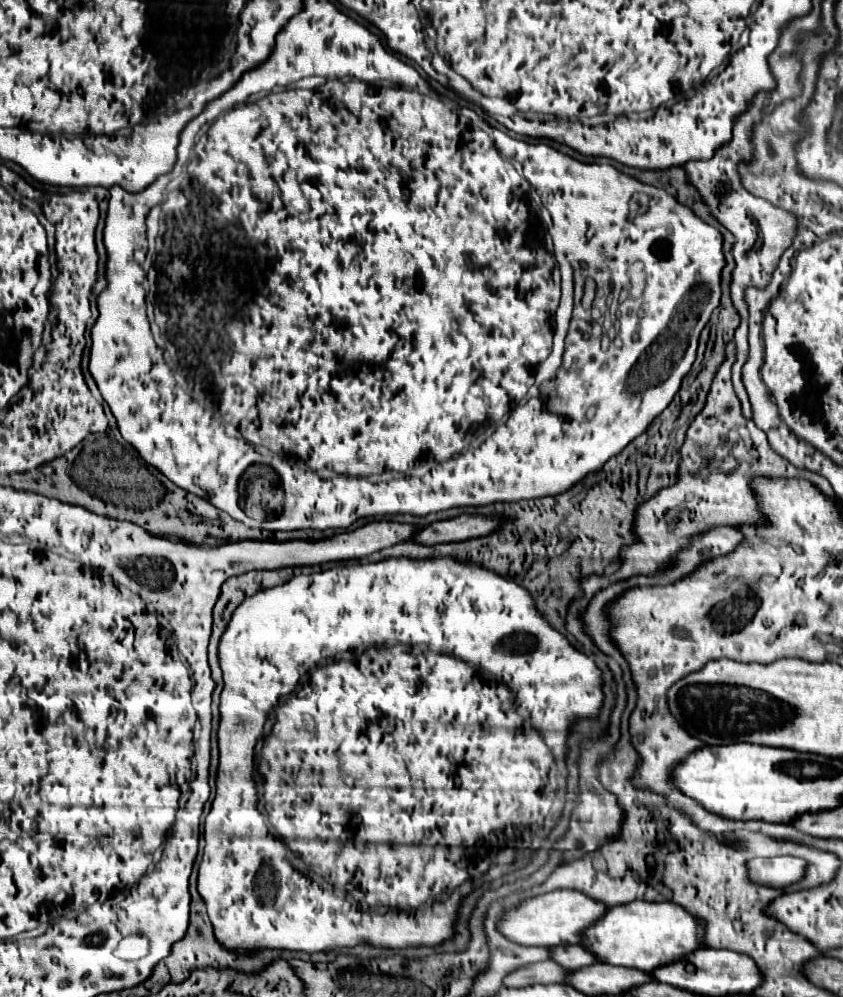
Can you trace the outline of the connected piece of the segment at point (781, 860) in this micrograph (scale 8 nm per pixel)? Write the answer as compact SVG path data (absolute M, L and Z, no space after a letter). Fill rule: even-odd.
M777 856L777 858L751 858L747 860L747 876L763 886L781 888L793 884L803 878L805 862L793 856Z

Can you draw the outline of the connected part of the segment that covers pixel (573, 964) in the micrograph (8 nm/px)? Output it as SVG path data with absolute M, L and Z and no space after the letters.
M553 946L549 950L551 950L551 960L561 964L567 970L597 964L595 956L591 956L589 952L583 952L583 948L579 948L579 946Z

